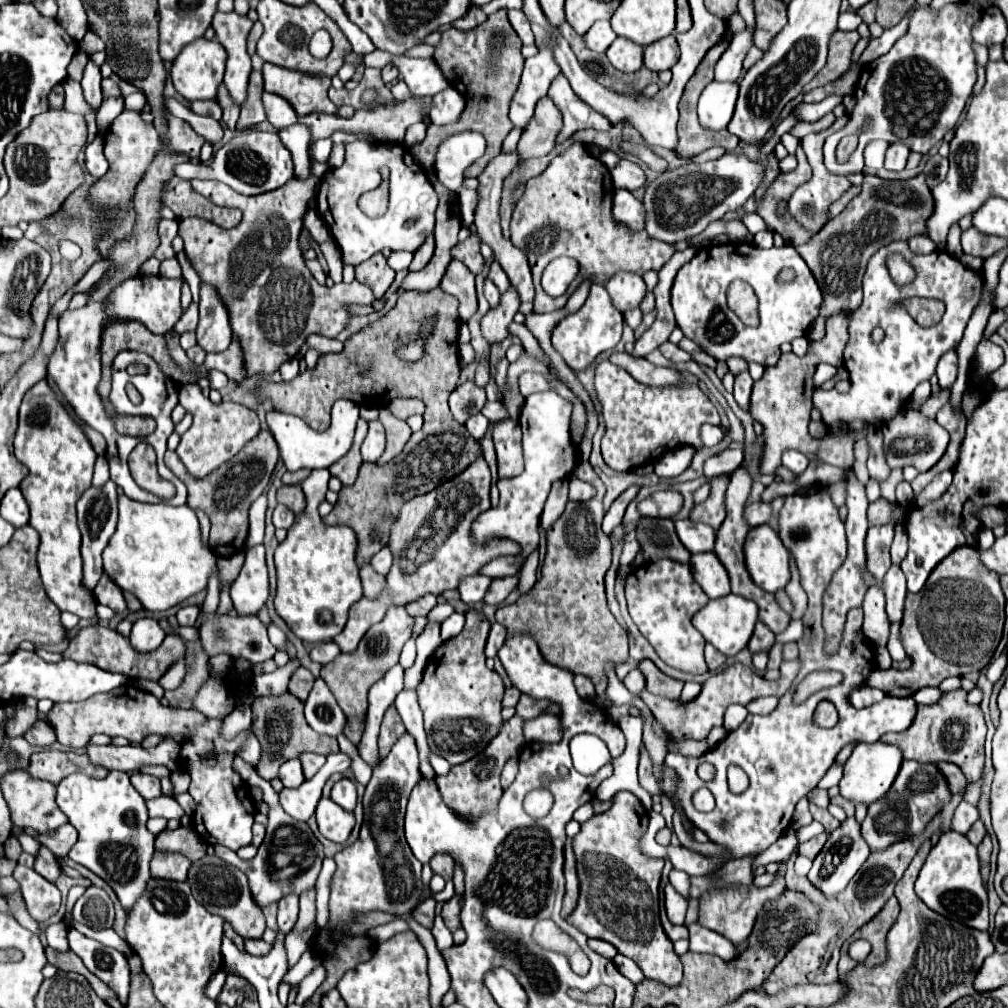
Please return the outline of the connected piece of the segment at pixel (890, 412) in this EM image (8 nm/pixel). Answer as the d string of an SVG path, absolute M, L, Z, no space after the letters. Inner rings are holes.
M893 241L881 247L867 265L865 277L862 281L862 290L865 293L863 305L851 313L849 321L849 341L845 345L845 369L851 377L849 393L839 393L837 389L813 393L813 405L821 409L823 423L827 427L837 425L841 421L851 423L855 419L881 427L891 421L907 403L913 389L935 375L935 365L939 357L955 349L963 337L967 321L977 307L981 293L983 293L983 279L977 271L965 269L965 265L951 257L945 251L933 251L931 255L913 253L907 241ZM889 251L899 251L913 263L917 269L917 279L911 285L895 287L891 277L887 275L885 255ZM905 297L929 297L939 299L945 303L943 319L933 327L919 327L915 319L905 311L899 309L897 303ZM881 327L885 331L885 339L881 343L871 341L871 331Z

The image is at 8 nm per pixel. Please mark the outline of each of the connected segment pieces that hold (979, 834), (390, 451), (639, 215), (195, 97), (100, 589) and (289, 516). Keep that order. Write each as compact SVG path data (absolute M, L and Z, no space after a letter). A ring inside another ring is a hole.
M975 821L975 825L973 825L973 827L969 829L969 833L967 833L967 839L969 839L973 845L979 845L985 835L987 835L987 829L985 829L983 821Z
M387 407L379 409L379 421L387 431L387 449L383 453L383 459L379 459L377 463L387 463L403 451L407 439L411 437L411 427L407 425L407 421L397 419Z
M617 189L613 199L613 213L617 221L623 221L629 229L643 229L643 205L629 191Z
M197 39L189 43L173 61L173 67L171 67L171 79L177 93L183 95L187 101L215 101L219 85L223 83L225 61L227 61L227 53L215 39L213 41Z
M107 575L101 577L101 581L99 581L97 587L93 589L93 593L95 593L95 599L97 599L99 603L109 605L113 611L117 611L117 613L125 613L125 611L127 611L127 603L125 603L125 599L123 599L121 589L119 589L115 583L111 583Z
M277 505L275 507L275 511L273 511L273 525L275 527L289 529L293 525L293 519L295 519L295 515L291 513L291 509L287 509L285 505Z

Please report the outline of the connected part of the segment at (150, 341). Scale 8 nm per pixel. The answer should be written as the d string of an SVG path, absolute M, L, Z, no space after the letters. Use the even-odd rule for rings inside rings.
M111 321L103 327L103 333L101 333L101 343L99 343L99 355L101 355L102 363L102 377L98 386L98 393L102 399L107 399L111 390L111 363L115 359L117 353L121 351L143 351L147 353L149 357L153 357L155 361L161 366L162 371L169 379L175 382L183 383L195 383L197 377L185 377L183 375L183 369L177 366L175 361L169 357L167 353L167 347L165 347L165 337L163 335L155 335L151 333L145 325L141 325L139 321Z

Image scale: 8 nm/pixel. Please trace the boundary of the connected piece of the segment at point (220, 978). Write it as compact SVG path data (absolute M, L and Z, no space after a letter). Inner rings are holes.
M219 969L217 973L213 973L213 977L209 977L209 981L207 981L207 985L205 985L205 995L215 1001L215 999L219 997L221 989L223 989L225 977L227 977L227 973L225 973L223 969Z

